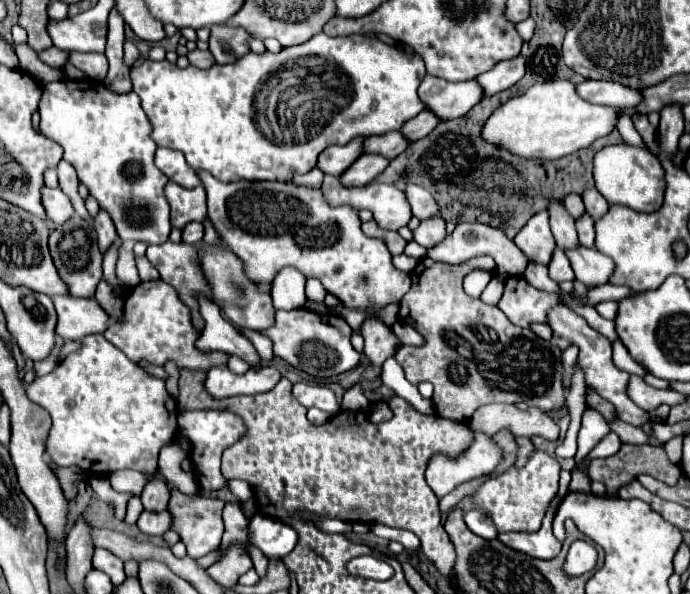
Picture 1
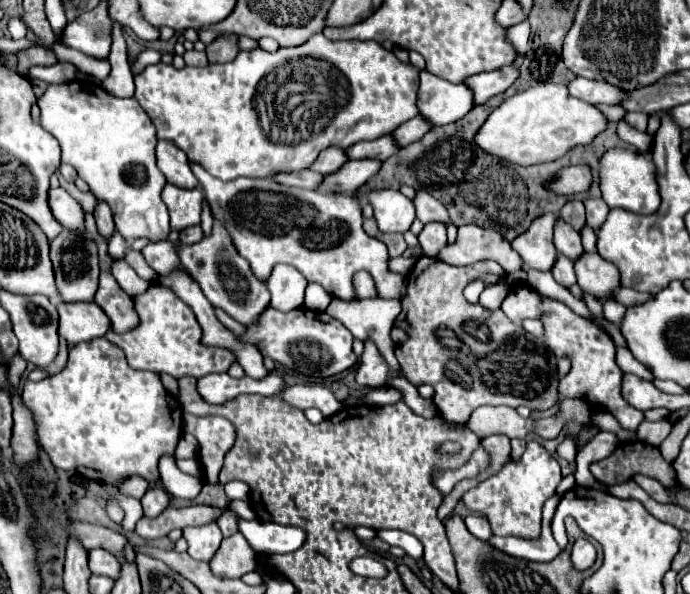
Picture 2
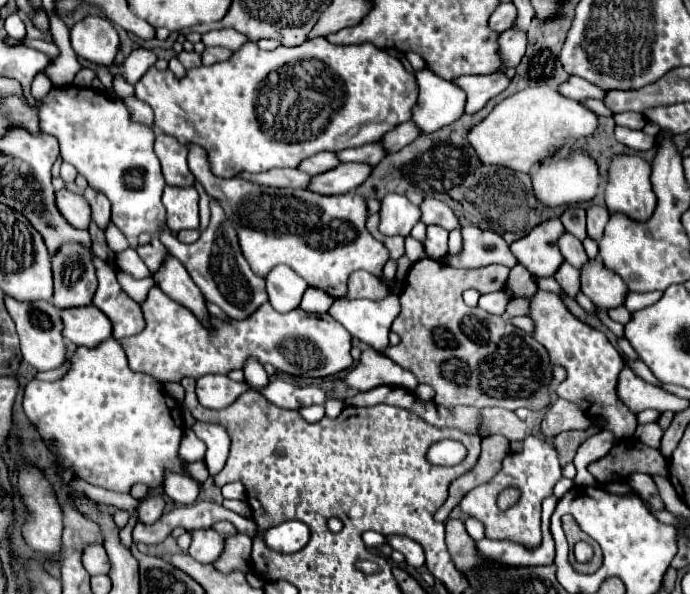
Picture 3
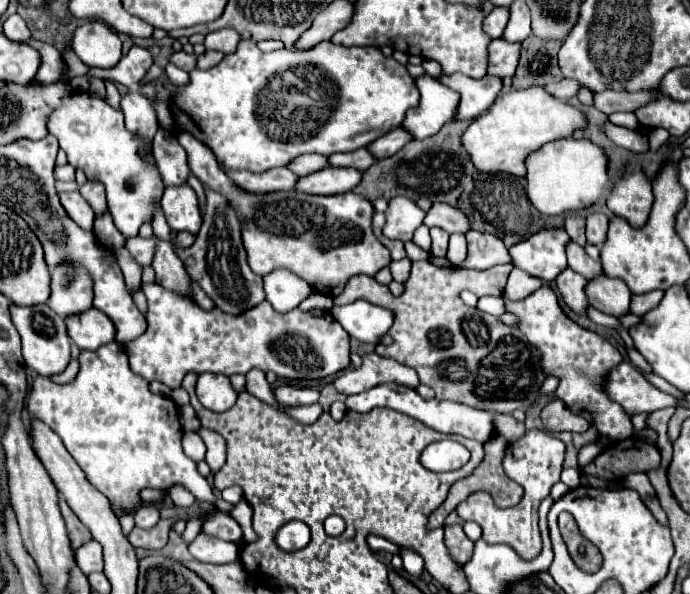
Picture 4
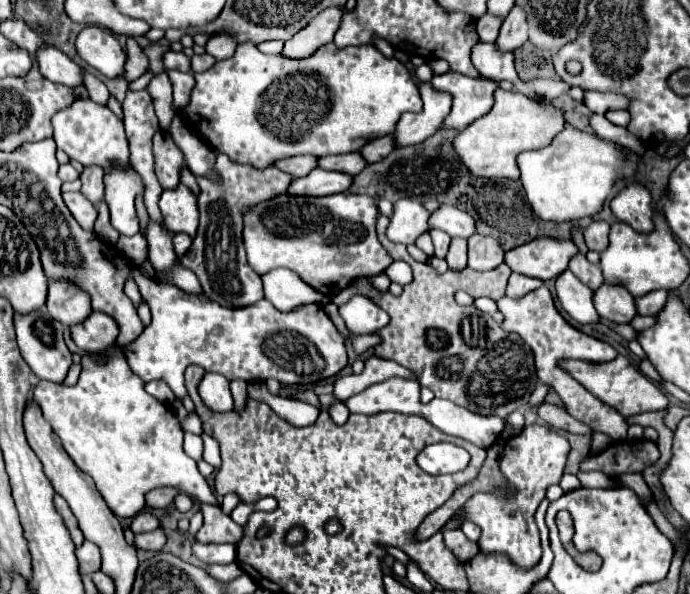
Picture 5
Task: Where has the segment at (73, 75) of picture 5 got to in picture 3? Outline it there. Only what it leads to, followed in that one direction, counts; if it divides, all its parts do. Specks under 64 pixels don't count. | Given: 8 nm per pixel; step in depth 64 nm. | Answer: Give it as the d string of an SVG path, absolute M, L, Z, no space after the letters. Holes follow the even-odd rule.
M38 73L31 84L31 95L36 99L40 100L48 94L51 89L50 79L43 73Z

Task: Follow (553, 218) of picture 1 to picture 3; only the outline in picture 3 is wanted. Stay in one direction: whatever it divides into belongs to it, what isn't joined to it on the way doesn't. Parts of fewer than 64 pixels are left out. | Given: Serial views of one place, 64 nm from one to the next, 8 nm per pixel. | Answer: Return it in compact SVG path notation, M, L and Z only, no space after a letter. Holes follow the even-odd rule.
M566 232L566 234L560 238L558 246L560 246L560 252L562 252L564 260L566 260L568 264L572 264L574 268L580 270L582 266L586 266L586 264L590 262L590 258L584 254L584 246L582 246L582 242L580 242L578 238L574 238L572 234Z

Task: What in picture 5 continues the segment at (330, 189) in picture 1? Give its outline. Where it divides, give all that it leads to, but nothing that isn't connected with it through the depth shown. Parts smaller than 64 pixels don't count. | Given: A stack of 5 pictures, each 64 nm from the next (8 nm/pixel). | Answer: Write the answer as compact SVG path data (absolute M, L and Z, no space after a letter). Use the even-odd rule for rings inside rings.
M408 198L394 204L394 214L390 216L390 226L386 230L388 238L398 244L414 244L422 234L430 232L430 212Z

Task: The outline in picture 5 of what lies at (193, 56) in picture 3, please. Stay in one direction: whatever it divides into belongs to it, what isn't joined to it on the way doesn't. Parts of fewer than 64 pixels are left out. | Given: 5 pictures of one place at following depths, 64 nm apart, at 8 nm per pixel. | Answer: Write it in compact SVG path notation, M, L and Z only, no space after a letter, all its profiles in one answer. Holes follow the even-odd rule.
M168 50L164 54L164 68L166 70L180 70L180 72L190 72L190 60L182 52L172 52Z

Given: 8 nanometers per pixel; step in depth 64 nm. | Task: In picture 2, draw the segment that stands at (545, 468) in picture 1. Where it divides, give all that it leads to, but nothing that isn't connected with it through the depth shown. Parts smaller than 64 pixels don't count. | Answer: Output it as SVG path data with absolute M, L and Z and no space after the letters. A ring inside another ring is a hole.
M532 440L526 444L526 452L518 460L508 460L498 474L468 490L462 496L462 502L468 510L482 514L490 522L494 536L518 536L534 540L540 538L542 504L554 496L560 480L562 474L556 458L542 444Z

